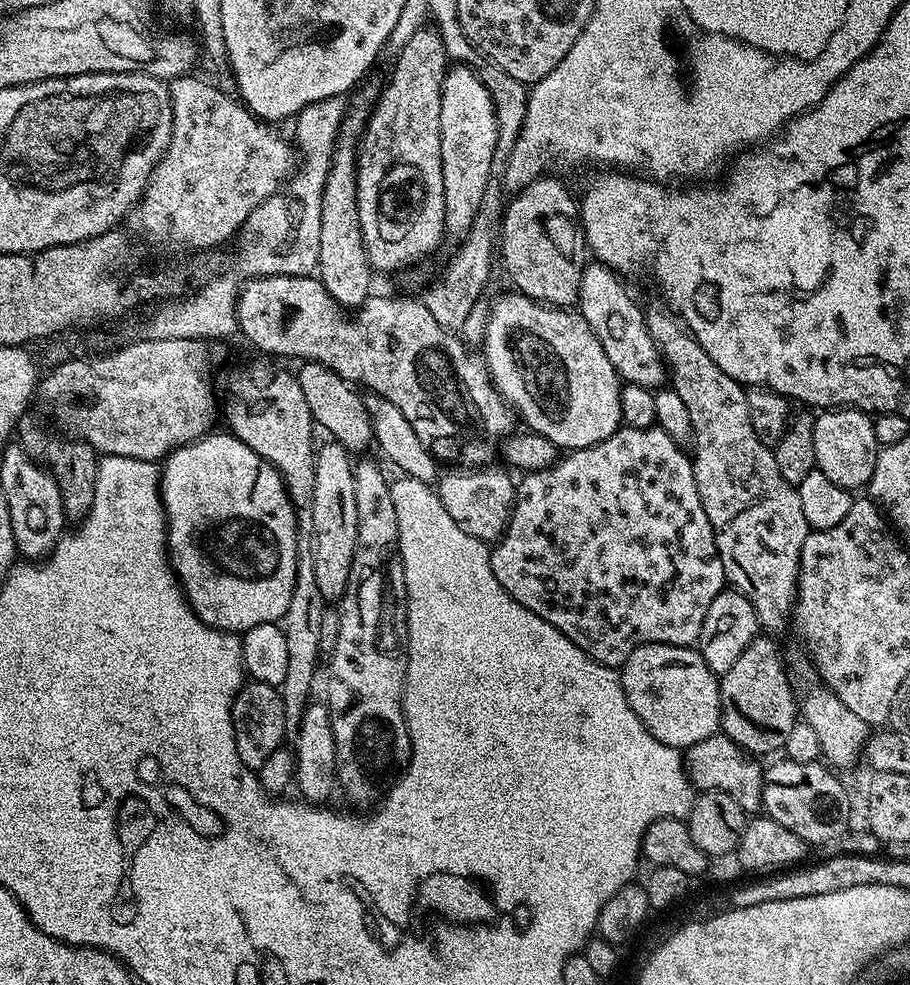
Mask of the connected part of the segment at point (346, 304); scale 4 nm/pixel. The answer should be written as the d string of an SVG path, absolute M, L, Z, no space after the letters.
M363 85L355 93L357 96L353 106L351 103L345 111L335 150L332 152L326 186L323 187L318 279L326 286L327 292L346 310L355 310L365 303L371 293L370 282L372 276L374 277L373 269L365 254L357 210L359 139L364 133L371 108L375 105L378 95L376 86L365 86Z

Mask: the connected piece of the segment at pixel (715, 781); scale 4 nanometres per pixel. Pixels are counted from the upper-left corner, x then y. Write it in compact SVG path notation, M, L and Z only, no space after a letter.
M717 734L710 738L702 738L702 742L686 749L682 759L684 771L687 772L693 789L730 794L730 798L734 798L734 802L738 802L738 806L742 806L746 814L756 814L763 809L764 768L761 761L751 752L745 752L737 746L730 737Z

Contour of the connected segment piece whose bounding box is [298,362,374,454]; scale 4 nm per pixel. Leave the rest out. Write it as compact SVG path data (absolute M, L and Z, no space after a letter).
M304 362L299 365L298 379L303 397L310 406L310 414L317 425L320 424L329 432L333 441L341 444L349 454L364 454L369 447L373 447L370 414L364 405L364 396L348 381L343 380L334 370L321 364Z

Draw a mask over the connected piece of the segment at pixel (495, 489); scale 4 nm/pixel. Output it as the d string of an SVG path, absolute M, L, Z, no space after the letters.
M476 466L471 470L448 470L439 477L438 495L442 506L450 513L450 518L466 534L485 542L495 542L504 533L508 519L512 517L512 503L516 501L516 484L507 476L509 473L503 467Z

